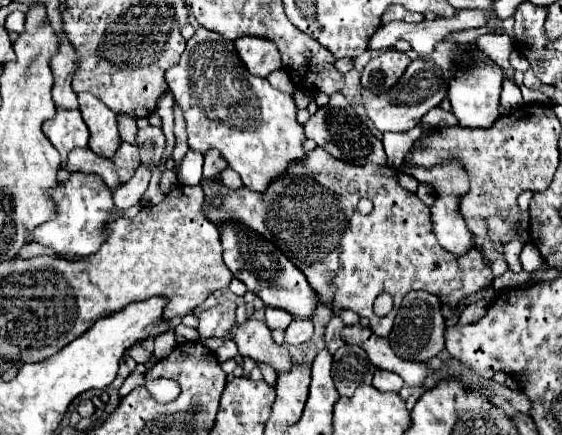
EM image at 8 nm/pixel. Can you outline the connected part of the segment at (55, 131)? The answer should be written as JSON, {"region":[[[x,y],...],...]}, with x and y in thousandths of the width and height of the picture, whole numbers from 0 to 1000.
{"region":[[[100,253],[100,267],[75,290],[82,317],[110,359],[110,386],[117,391],[117,368],[125,345],[157,340],[157,294],[139,253]]]}

